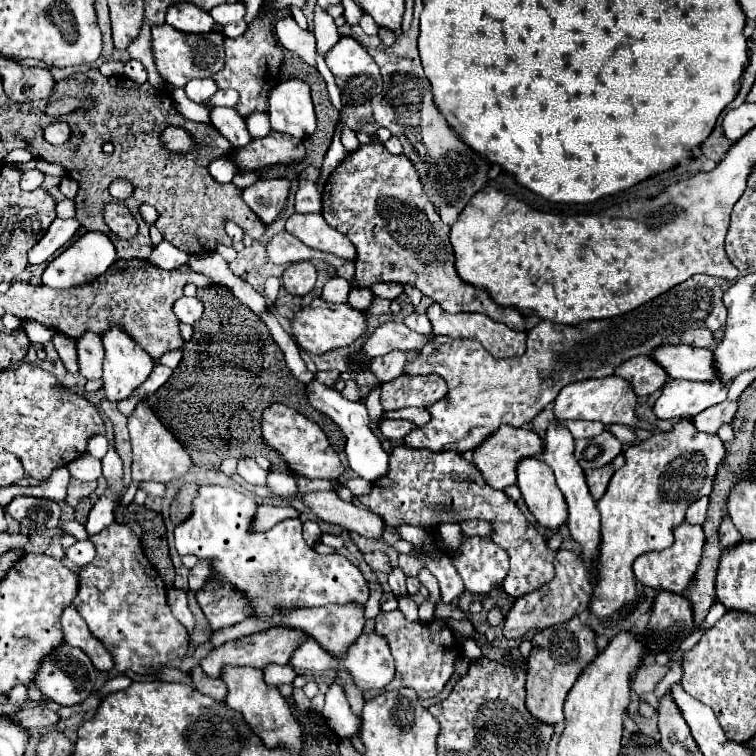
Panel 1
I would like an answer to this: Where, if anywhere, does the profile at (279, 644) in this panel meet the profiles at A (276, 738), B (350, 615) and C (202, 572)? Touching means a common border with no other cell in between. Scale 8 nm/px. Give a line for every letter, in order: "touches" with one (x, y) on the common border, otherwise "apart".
A: touches (239, 666)
B: touches (288, 628)
C: apart

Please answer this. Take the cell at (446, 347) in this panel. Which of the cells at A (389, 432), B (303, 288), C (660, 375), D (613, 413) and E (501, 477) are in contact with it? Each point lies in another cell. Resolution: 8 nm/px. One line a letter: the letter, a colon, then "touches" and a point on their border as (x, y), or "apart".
A: touches (408, 432)
B: apart
C: touches (630, 359)
D: touches (580, 380)
E: touches (497, 429)

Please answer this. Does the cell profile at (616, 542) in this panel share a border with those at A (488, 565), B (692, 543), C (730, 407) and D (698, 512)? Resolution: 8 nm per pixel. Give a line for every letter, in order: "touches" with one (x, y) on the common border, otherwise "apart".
A: apart
B: touches (655, 550)
C: touches (698, 429)
D: touches (691, 503)

